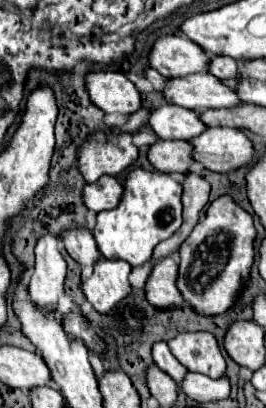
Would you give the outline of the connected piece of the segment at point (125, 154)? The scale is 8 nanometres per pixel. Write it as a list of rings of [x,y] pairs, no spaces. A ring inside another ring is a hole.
[[[103,126],[89,142],[79,150],[79,170],[87,182],[99,180],[103,174],[117,176],[133,166],[139,158],[137,146],[131,142],[131,134],[109,136]],[[101,138],[105,142],[101,142]]]

